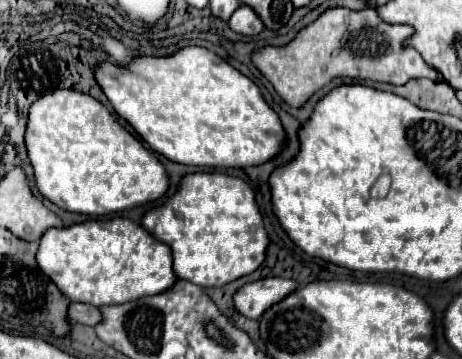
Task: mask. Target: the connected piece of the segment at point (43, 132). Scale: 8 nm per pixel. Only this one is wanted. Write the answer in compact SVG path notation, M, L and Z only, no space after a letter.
M59 89L37 99L29 111L25 143L41 195L71 213L109 215L157 201L169 189L169 175L163 163L141 141L137 141L103 103L81 91Z

